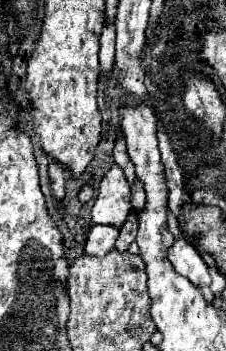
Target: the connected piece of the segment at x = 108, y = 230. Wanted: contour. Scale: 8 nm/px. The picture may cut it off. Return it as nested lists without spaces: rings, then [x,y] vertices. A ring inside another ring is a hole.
[[[91,226],[85,242],[85,254],[103,258],[109,250],[115,248],[117,234],[119,230],[115,230],[113,226]]]

